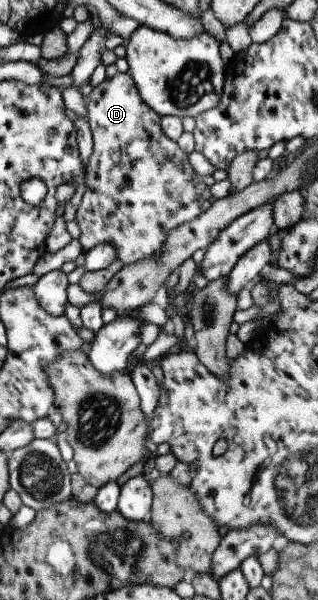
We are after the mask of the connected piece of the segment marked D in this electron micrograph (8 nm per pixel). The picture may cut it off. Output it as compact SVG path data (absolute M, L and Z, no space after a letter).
M128 72L106 76L102 83L93 87L86 108L94 145L85 167L85 192L74 219L82 231L78 241L84 251L96 245L112 245L116 249L116 260L122 266L154 258L161 253L172 229L208 212L217 199L210 192L210 185L194 172L188 154L176 141L164 135L160 115L142 101Z

